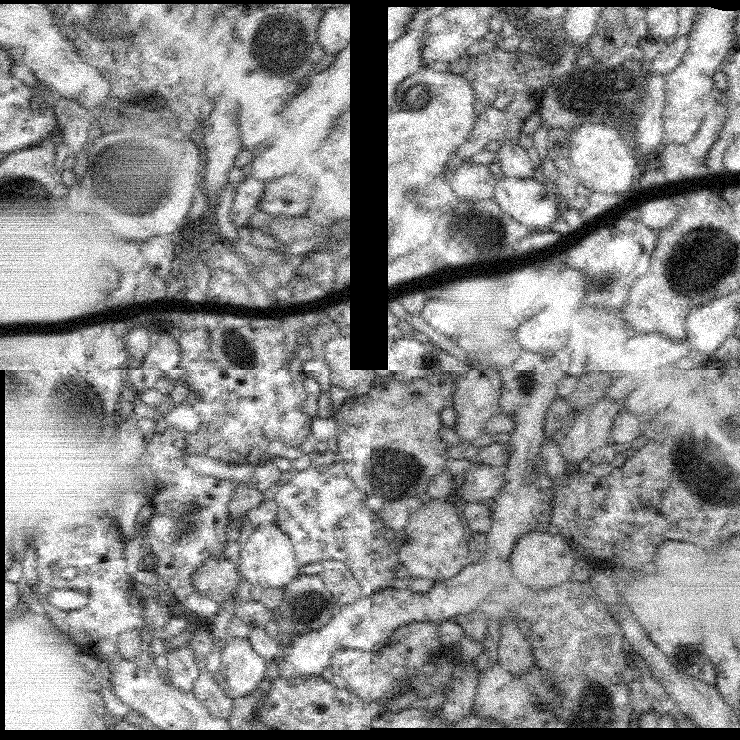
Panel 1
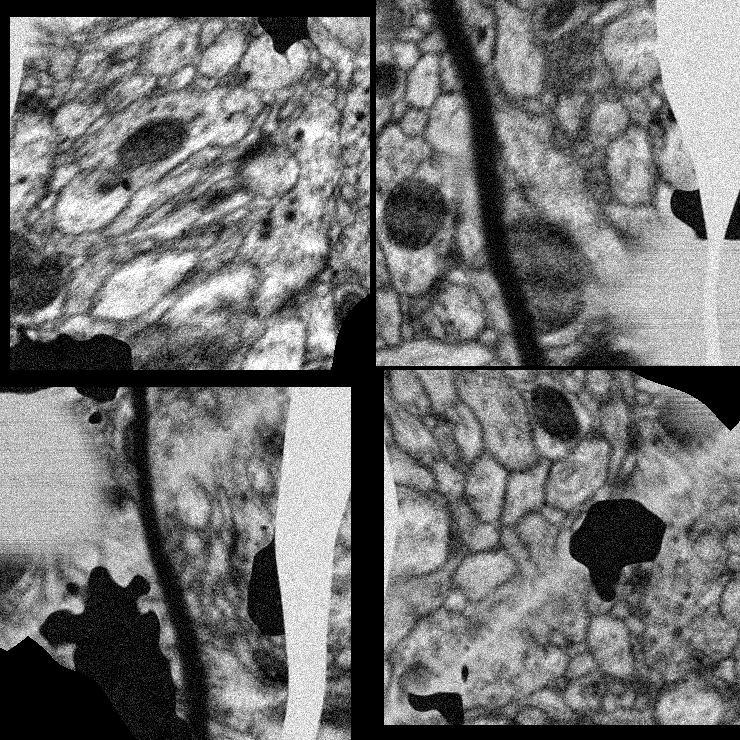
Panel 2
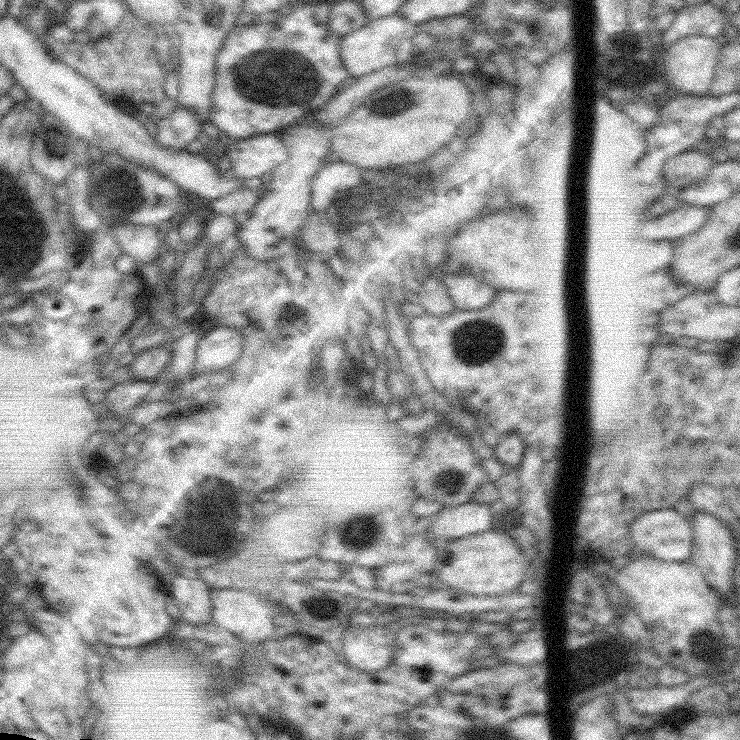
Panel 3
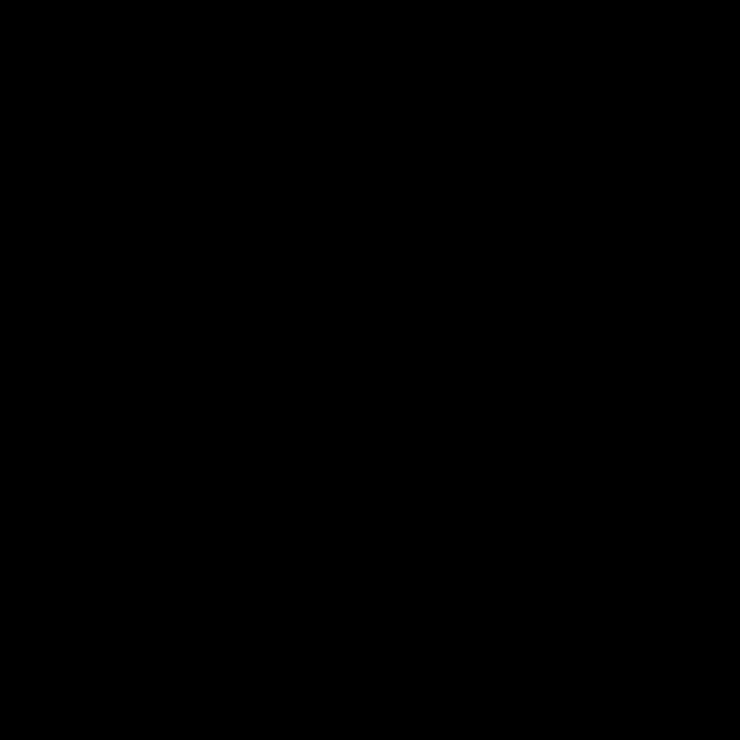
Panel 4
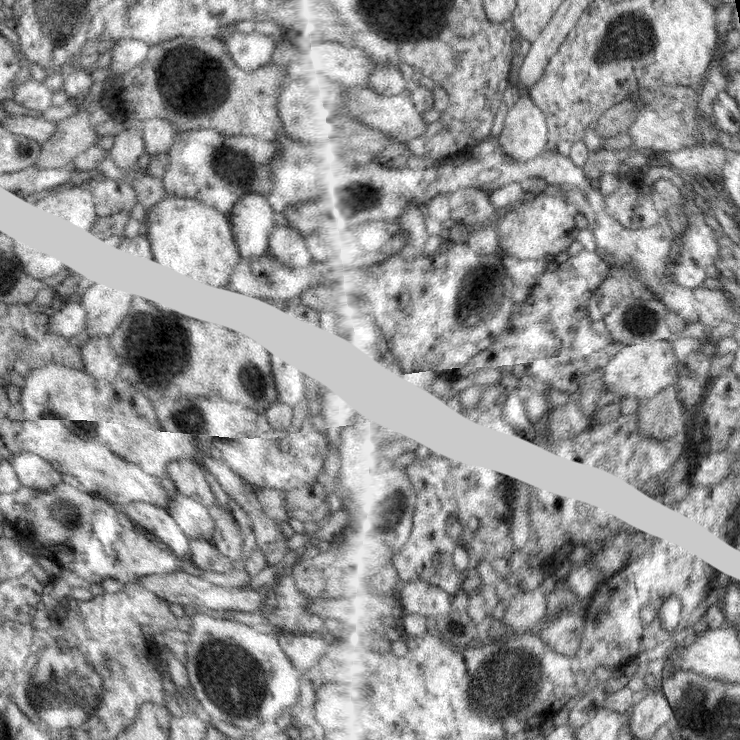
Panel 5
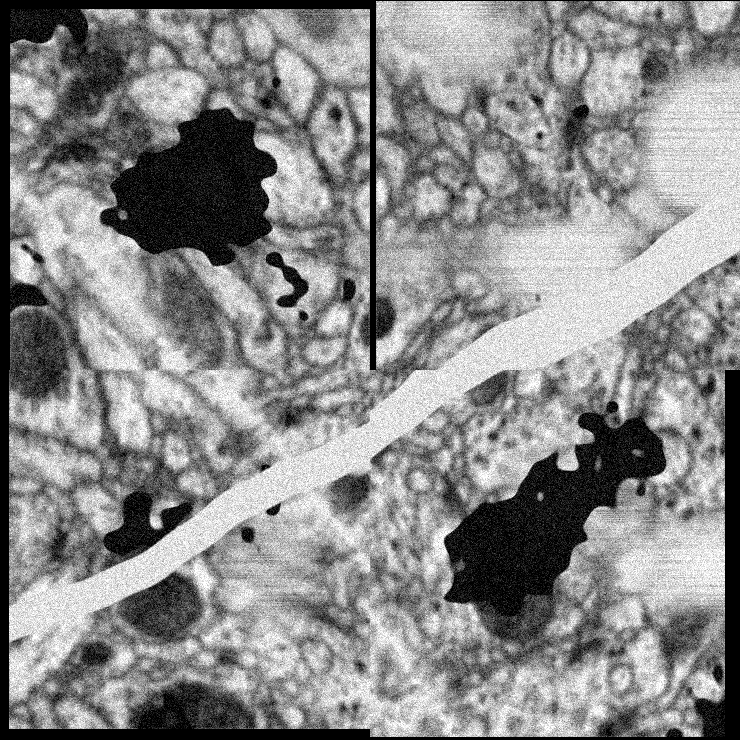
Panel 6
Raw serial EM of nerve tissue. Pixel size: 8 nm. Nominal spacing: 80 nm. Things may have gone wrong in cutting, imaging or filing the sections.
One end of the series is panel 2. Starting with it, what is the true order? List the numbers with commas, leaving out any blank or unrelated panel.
2, 3, 6, 1, 5

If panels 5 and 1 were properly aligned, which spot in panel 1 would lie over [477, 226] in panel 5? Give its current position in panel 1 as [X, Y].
[458, 484]

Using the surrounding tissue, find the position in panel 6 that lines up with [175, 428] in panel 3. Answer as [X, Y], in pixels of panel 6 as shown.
[407, 603]

